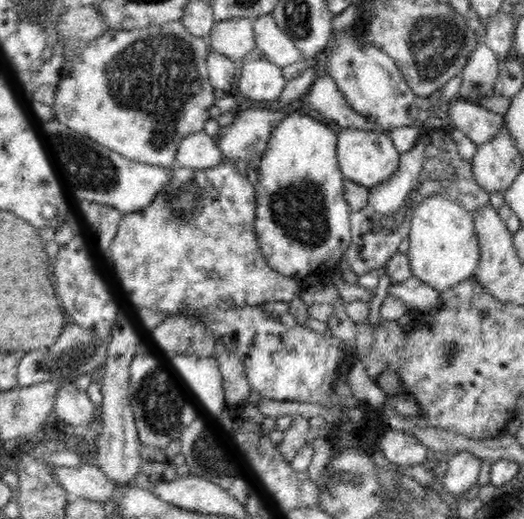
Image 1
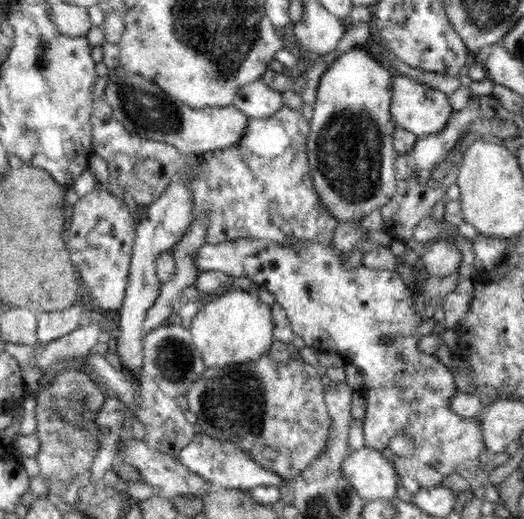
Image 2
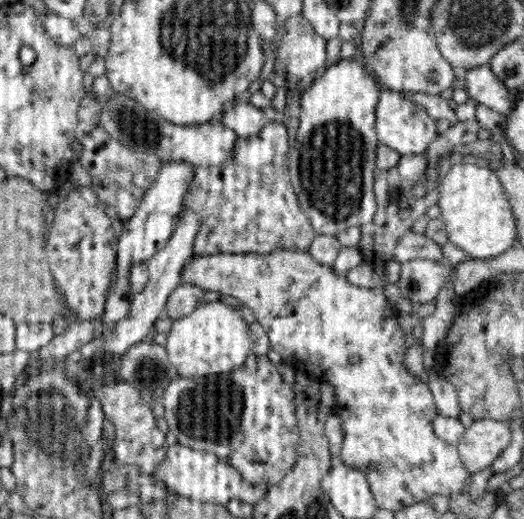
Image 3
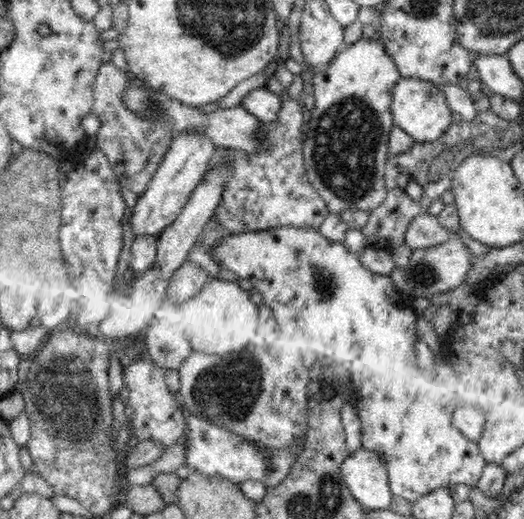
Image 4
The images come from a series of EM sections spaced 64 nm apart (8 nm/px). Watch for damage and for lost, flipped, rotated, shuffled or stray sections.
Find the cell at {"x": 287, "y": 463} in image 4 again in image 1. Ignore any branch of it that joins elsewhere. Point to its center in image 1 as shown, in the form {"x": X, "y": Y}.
{"x": 193, "y": 494}

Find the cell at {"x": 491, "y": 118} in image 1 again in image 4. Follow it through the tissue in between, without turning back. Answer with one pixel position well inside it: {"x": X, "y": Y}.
{"x": 497, "y": 74}

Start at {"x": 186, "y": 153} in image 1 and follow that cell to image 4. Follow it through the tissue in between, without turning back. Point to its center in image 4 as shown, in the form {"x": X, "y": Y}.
{"x": 265, "y": 105}

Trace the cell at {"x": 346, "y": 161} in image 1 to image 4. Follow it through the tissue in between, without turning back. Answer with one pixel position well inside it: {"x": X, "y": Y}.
{"x": 417, "y": 106}

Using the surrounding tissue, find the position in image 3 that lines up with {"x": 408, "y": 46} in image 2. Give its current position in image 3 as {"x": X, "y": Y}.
{"x": 392, "y": 67}

